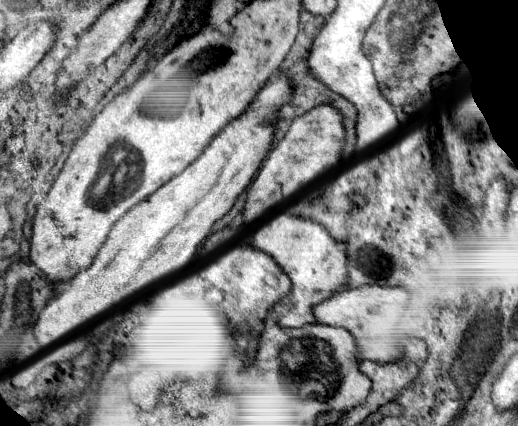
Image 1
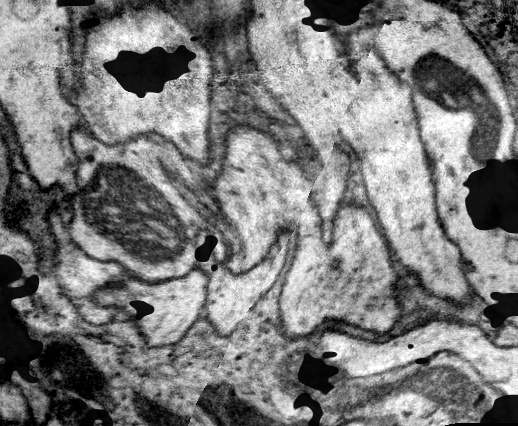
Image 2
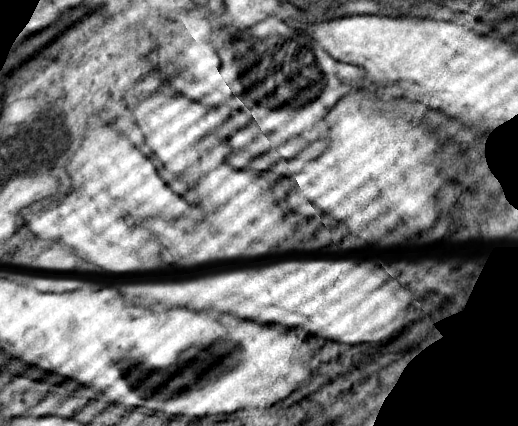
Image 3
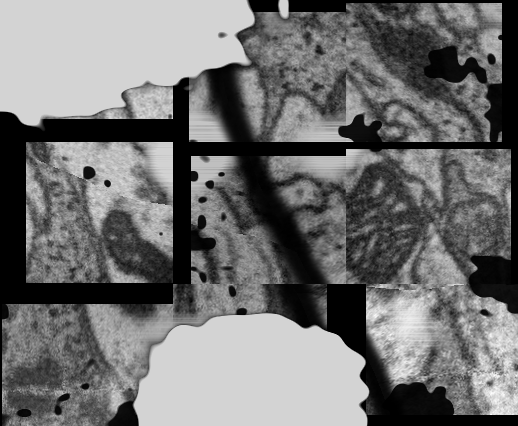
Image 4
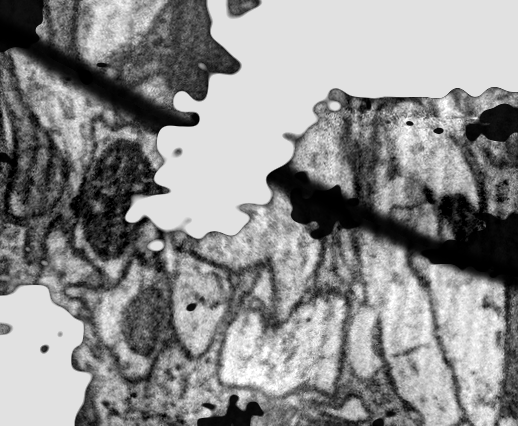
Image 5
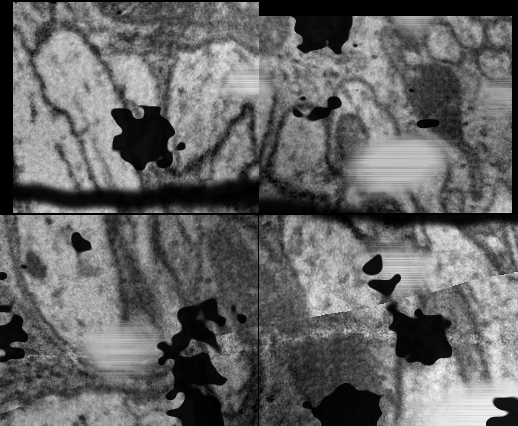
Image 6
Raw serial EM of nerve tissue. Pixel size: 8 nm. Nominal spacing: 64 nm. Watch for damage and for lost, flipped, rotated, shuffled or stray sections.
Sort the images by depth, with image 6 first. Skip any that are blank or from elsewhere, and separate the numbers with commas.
6, 5, 4, 3, 2, 1

